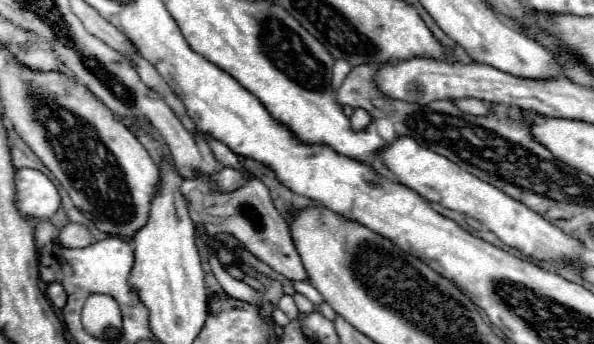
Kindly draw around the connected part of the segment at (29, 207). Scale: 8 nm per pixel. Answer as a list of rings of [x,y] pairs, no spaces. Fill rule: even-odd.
[[[20,168],[16,172],[16,188],[16,206],[24,216],[50,218],[60,208],[58,188],[40,170]]]

